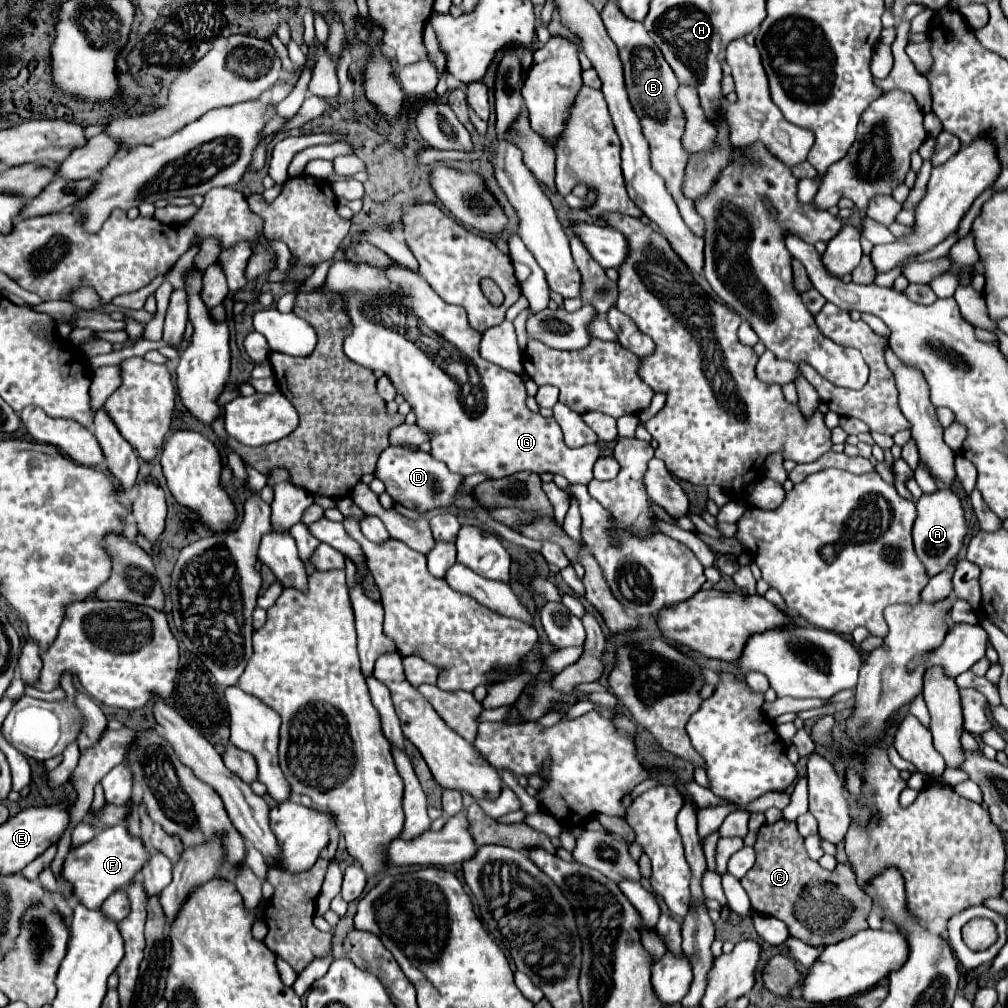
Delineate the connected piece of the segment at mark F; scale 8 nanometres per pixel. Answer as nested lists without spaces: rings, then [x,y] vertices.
[[[118,823],[114,827],[108,827],[100,831],[92,841],[84,845],[76,845],[68,851],[60,877],[72,885],[72,895],[88,909],[100,909],[102,901],[122,889],[124,885],[132,883],[142,865],[146,863],[146,849],[138,837],[132,837],[124,823]]]

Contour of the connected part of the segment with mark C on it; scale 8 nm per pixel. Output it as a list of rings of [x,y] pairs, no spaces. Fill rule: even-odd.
[[[776,821],[774,825],[762,825],[758,839],[756,839],[756,865],[740,879],[744,891],[752,901],[752,909],[770,917],[776,917],[786,923],[788,933],[812,947],[826,947],[830,943],[838,943],[846,937],[856,935],[862,929],[868,929],[868,913],[872,911],[872,899],[864,895],[864,891],[856,883],[856,875],[852,867],[846,863],[838,863],[834,871],[826,871],[812,861],[802,845],[802,837],[796,831],[796,823],[790,821]]]

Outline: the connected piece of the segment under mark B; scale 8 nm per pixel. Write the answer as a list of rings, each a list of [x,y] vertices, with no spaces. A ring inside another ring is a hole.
[[[610,1],[602,9],[600,15],[602,15],[602,21],[606,25],[606,31],[608,31],[610,39],[616,43],[616,47],[620,51],[620,59],[622,59],[622,65],[624,65],[626,91],[628,91],[628,97],[630,97],[630,103],[632,103],[636,115],[640,117],[642,133],[644,133],[644,137],[650,145],[652,169],[656,169],[656,173],[660,173],[660,177],[664,177],[666,189],[674,197],[674,201],[680,209],[680,215],[682,215],[684,223],[690,227],[690,231],[698,237],[704,237],[704,219],[696,211],[696,199],[684,197],[684,193],[682,193],[684,169],[686,169],[686,163],[690,159],[690,153],[682,145],[684,113],[680,109],[680,103],[676,101],[678,79],[676,79],[674,71],[670,69],[670,65],[666,63],[666,59],[662,57],[656,43],[644,31],[644,25],[638,23],[638,21],[626,19],[620,13],[616,1]]]

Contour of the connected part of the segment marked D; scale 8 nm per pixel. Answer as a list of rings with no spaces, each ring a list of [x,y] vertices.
[[[388,447],[382,451],[378,459],[378,469],[376,477],[386,485],[386,493],[400,505],[408,509],[418,509],[418,511],[430,511],[442,505],[464,505],[464,507],[474,507],[476,503],[470,499],[470,495],[454,499],[454,493],[462,481],[460,475],[454,475],[448,471],[448,467],[436,459],[430,457],[430,453],[424,453],[420,449],[408,449],[408,447]]]

